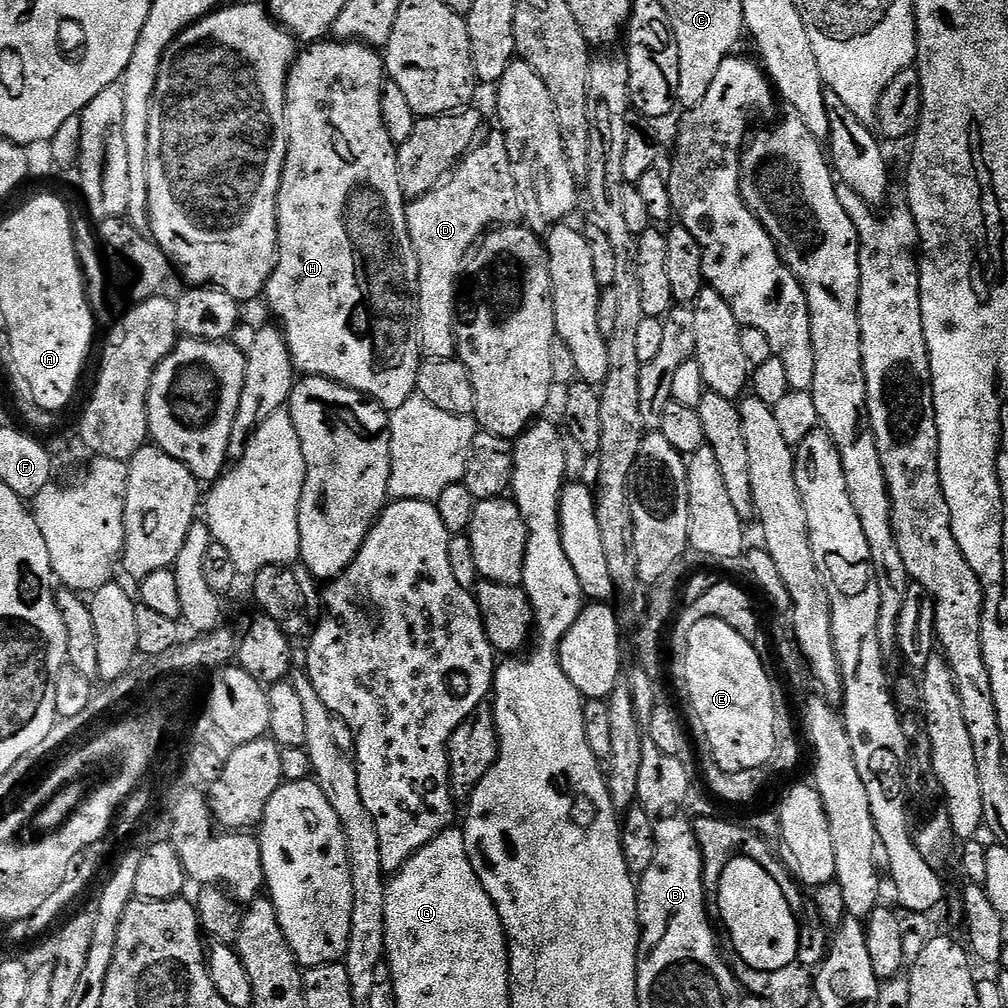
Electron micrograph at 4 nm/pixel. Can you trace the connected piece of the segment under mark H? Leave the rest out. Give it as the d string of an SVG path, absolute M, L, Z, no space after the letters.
M325 38L319 42L312 42L307 45L308 48L299 53L292 62L292 69L288 72L288 153L284 159L284 173L280 179L280 193L278 194L278 206L276 207L276 217L278 218L278 247L276 249L276 266L272 270L272 277L268 279L268 285L265 286L262 296L268 299L268 308L277 316L279 327L284 333L284 341L288 344L288 349L292 355L292 366L297 373L304 376L321 376L327 380L333 380L339 384L344 384L348 388L353 388L363 392L365 396L376 400L383 408L393 409L402 406L416 392L416 383L418 382L418 370L422 363L422 353L420 351L420 330L416 323L416 298L415 291L419 285L418 278L418 260L412 249L410 234L406 226L406 197L402 186L398 182L398 158L396 153L398 145L392 141L390 134L386 134L386 122L382 122L382 94L386 83L386 73L384 71L383 55L373 45L362 44L359 40L337 40L335 38Z

